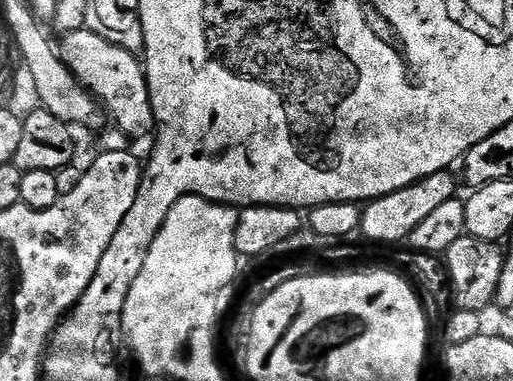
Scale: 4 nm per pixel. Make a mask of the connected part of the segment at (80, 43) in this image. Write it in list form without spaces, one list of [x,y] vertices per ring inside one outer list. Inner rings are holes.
[[[94,29],[84,30],[81,37],[64,39],[67,40],[63,44],[60,42],[57,47],[63,63],[96,100],[105,105],[106,112],[108,109],[115,118],[114,126],[128,137],[147,134],[150,136],[156,130],[155,114],[147,88],[147,72],[140,56],[136,52],[126,51],[121,45],[110,43]]]

